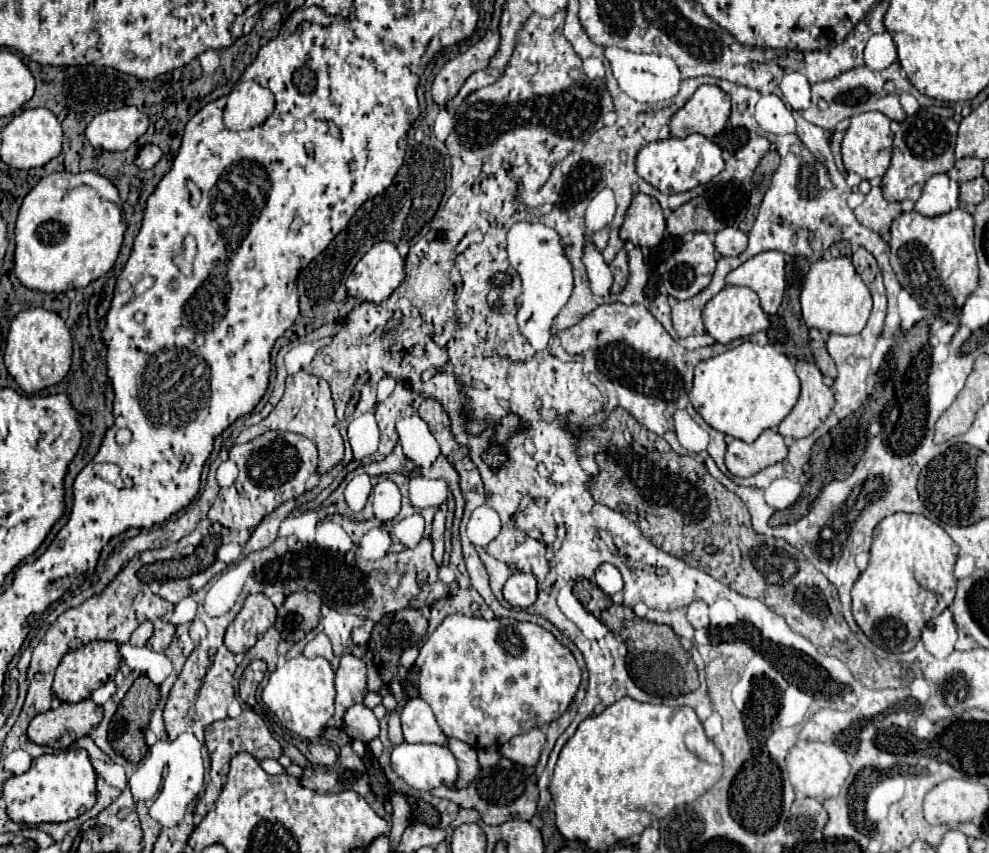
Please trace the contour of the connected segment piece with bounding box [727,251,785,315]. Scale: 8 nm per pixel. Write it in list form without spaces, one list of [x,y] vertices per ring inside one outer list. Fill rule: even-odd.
[[[763,251],[755,257],[747,259],[743,265],[739,265],[737,269],[733,269],[727,275],[727,285],[751,287],[759,295],[763,311],[769,313],[769,315],[777,313],[777,309],[783,301],[783,293],[785,293],[785,255],[779,253],[779,251]]]

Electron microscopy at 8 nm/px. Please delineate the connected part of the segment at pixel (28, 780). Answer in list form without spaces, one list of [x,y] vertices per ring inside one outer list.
[[[69,749],[63,753],[41,755],[33,759],[31,769],[23,775],[15,775],[3,785],[3,799],[7,803],[7,815],[15,823],[63,823],[83,815],[95,805],[95,769],[85,749]]]

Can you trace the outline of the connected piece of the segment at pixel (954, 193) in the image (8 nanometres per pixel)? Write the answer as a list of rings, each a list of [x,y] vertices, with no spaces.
[[[945,173],[933,175],[925,187],[923,195],[915,203],[915,211],[923,217],[937,217],[959,207],[959,185],[951,181]]]

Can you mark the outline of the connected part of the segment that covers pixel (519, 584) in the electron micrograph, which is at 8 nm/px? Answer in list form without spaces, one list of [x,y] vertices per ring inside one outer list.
[[[515,571],[507,579],[507,583],[503,587],[503,595],[509,605],[519,607],[519,609],[527,609],[529,605],[533,605],[537,601],[537,581],[531,573]]]

